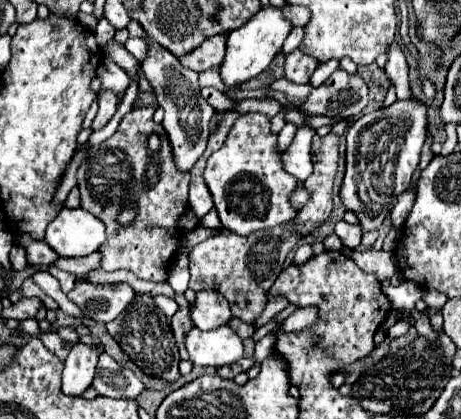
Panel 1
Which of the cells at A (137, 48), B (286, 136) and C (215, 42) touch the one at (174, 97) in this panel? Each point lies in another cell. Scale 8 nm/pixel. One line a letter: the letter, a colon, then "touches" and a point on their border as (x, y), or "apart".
A: touches (147, 47)
B: apart
C: touches (187, 67)

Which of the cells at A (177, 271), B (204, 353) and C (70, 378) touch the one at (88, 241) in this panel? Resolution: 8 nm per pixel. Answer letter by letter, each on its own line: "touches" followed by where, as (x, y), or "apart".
A: apart
B: apart
C: apart

